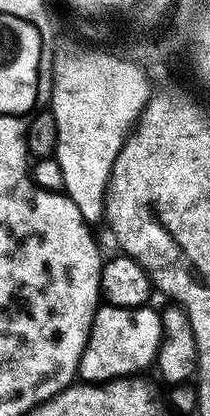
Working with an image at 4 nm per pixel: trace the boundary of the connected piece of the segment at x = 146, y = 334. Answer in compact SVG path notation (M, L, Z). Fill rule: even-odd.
M109 305L99 306L98 312L94 315L94 320L90 326L90 332L88 333L88 341L84 345L84 353L80 357L80 365L78 366L77 378L84 383L107 383L110 379L124 379L127 377L137 376L146 366L153 364L158 358L158 346L162 340L162 317L161 314L156 310L153 311L153 306L147 305L145 307L112 307Z

